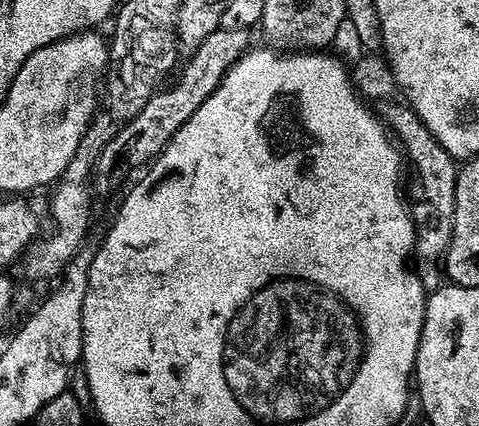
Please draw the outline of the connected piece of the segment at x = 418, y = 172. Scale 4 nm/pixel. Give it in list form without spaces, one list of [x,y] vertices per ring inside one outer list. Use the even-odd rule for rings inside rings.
[[[404,102],[394,103],[387,105],[389,108],[382,112],[382,119],[394,133],[399,147],[406,153],[406,196],[411,201],[412,223],[416,226],[416,241],[412,243],[410,260],[425,293],[431,294],[438,291],[446,280],[442,261],[448,252],[454,228],[454,194],[458,164],[441,146],[438,138],[430,134],[430,130],[412,107]]]

